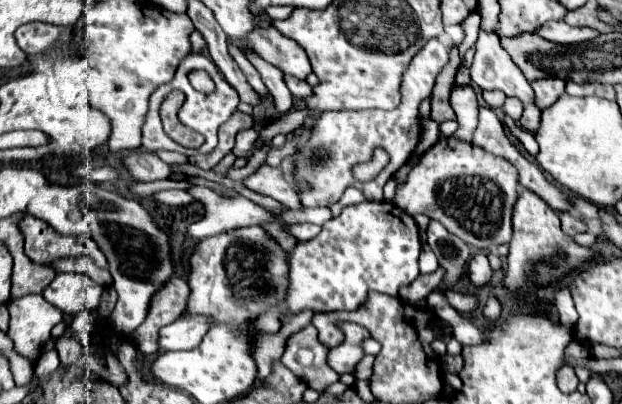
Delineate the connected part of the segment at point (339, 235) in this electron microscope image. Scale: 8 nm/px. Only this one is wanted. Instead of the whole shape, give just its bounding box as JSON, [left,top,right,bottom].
[252,201,420,333]

